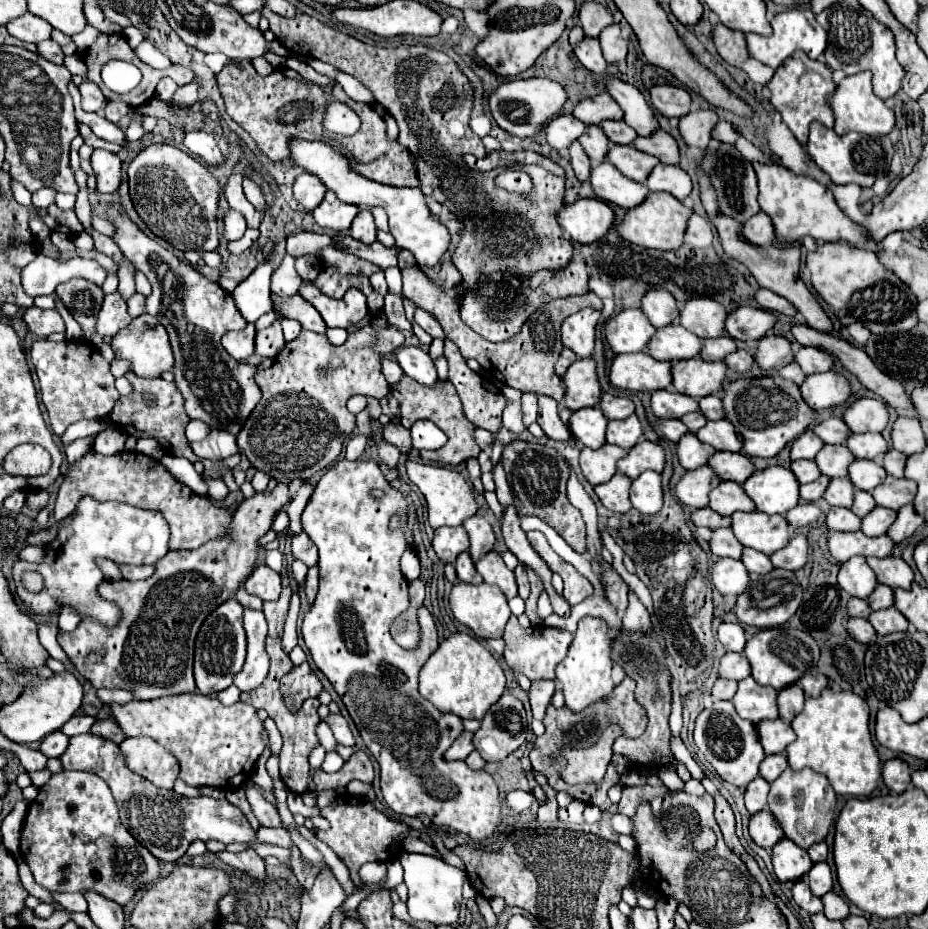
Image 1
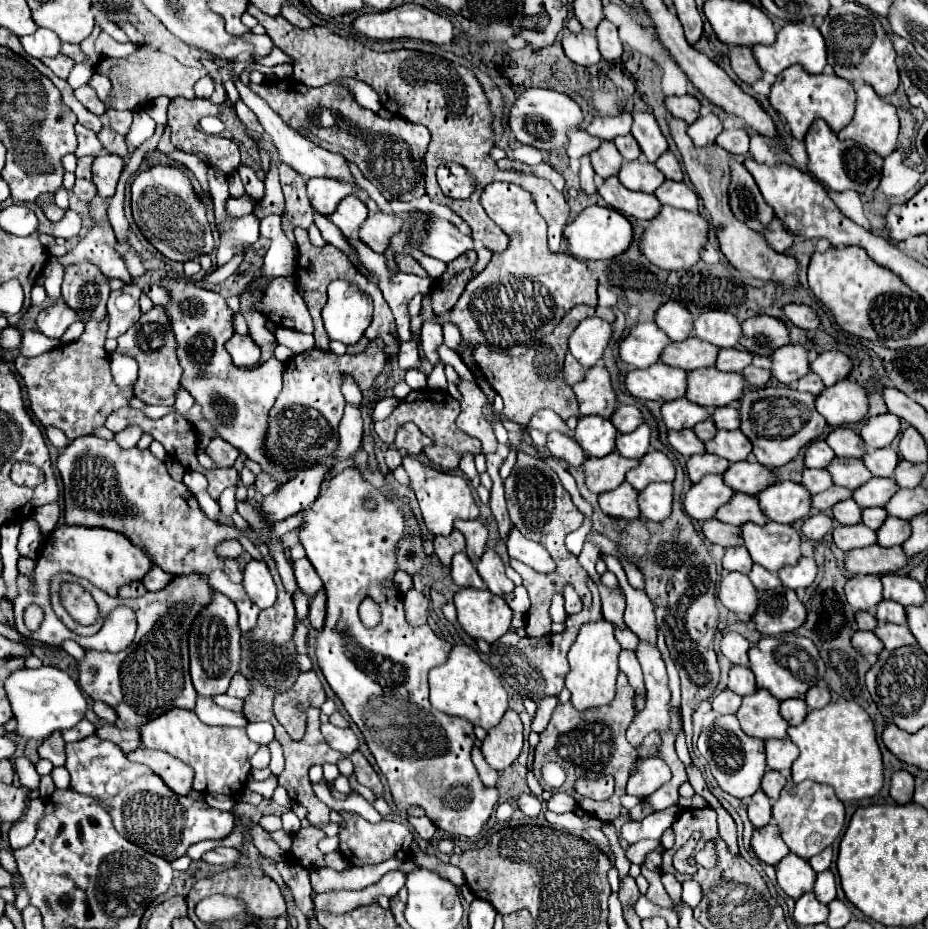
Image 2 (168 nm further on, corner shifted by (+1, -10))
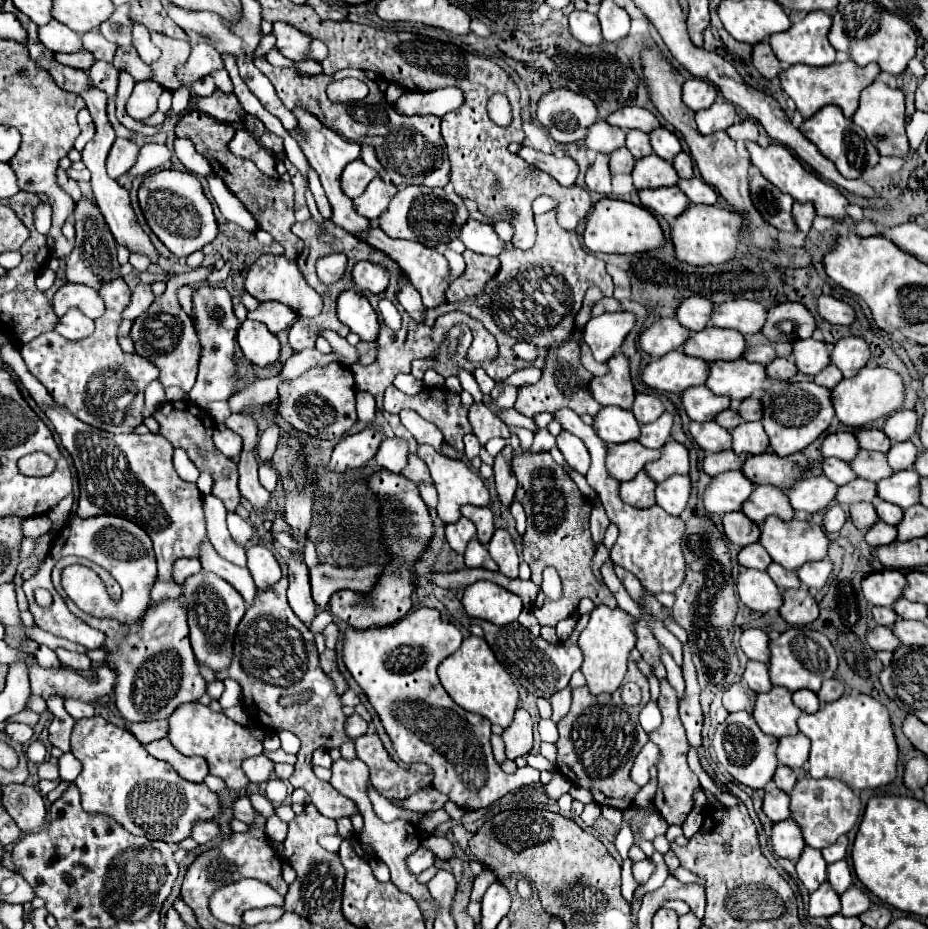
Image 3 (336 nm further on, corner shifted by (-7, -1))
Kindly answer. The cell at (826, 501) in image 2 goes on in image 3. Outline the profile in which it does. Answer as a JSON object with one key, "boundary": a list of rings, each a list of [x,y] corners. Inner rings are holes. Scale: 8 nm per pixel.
{"boundary":[[[854,479],[852,483],[846,483],[838,489],[836,501],[840,505],[852,505],[852,503],[874,503],[876,501],[876,483],[866,481],[866,479]]]}

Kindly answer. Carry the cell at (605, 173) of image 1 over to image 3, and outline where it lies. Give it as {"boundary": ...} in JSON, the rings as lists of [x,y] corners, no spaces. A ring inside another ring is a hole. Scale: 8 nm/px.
{"boundary":[[[660,187],[660,189],[642,189],[640,201],[650,211],[662,215],[666,221],[676,219],[684,213],[684,209],[690,205],[688,197],[680,191],[680,187]]]}

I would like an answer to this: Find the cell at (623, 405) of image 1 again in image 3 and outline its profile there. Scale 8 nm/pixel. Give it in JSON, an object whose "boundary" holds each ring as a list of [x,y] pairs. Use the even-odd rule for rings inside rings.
{"boundary":[[[636,395],[632,413],[638,419],[638,423],[652,423],[664,413],[664,405],[654,395]]]}

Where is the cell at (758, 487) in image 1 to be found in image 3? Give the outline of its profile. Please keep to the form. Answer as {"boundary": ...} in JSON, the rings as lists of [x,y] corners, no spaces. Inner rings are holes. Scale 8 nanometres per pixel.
{"boundary":[[[806,477],[796,483],[796,487],[788,489],[790,503],[796,511],[818,513],[826,509],[836,499],[838,485],[832,483],[828,477]]]}

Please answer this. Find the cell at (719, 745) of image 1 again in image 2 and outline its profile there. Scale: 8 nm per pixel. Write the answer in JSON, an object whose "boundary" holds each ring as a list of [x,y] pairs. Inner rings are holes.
{"boundary":[[[720,716],[716,718],[712,730],[704,730],[698,738],[698,750],[706,758],[712,768],[712,776],[716,778],[718,786],[734,798],[748,798],[760,788],[760,780],[766,772],[766,754],[764,742],[752,736],[746,736],[736,720],[736,716]]]}

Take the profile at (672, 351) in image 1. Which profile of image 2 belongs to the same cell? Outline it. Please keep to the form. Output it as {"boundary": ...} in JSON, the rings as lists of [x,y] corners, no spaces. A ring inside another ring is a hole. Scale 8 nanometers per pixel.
{"boundary":[[[686,338],[684,342],[670,342],[668,348],[664,348],[660,362],[690,372],[696,368],[714,366],[718,350],[718,346],[708,344],[700,338]]]}

